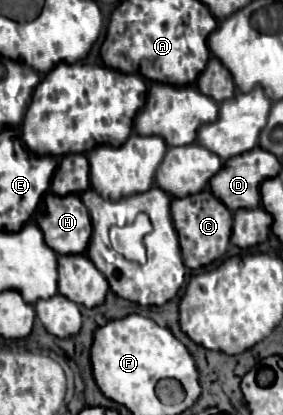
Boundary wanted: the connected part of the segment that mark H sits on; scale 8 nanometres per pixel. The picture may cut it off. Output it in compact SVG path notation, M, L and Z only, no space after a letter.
M48 194L46 212L38 216L46 244L58 254L82 254L88 248L92 224L80 196Z

